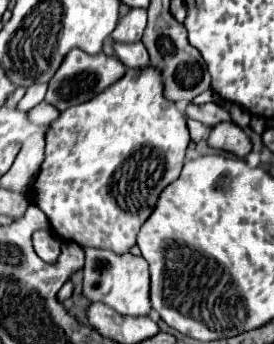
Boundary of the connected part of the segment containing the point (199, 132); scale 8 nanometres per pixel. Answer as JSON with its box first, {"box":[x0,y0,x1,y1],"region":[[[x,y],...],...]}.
{"box":[187,119,208,142],"region":[[[188,119],[187,120],[187,127],[190,130],[190,140],[192,142],[200,142],[202,138],[206,138],[208,136],[208,126],[204,126],[202,122],[196,122],[196,120]]]}

